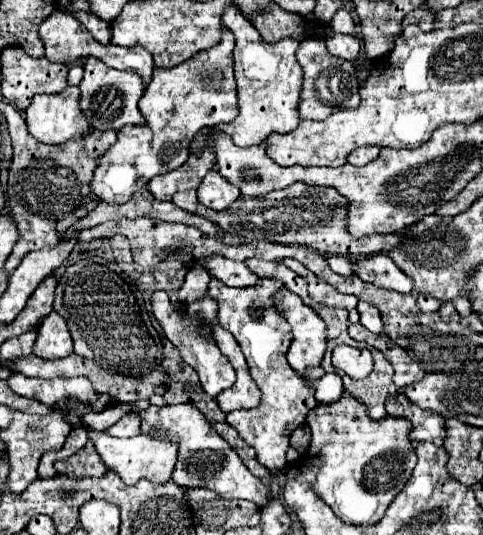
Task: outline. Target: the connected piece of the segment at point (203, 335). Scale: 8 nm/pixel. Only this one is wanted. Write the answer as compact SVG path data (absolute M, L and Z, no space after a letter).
M157 291L151 297L151 311L155 315L155 319L159 321L165 337L179 349L181 359L191 365L201 379L201 385L205 389L207 395L217 397L223 389L231 387L235 383L235 371L229 363L229 359L219 351L215 339L213 339L213 327L205 327L205 323L201 323L201 317L191 317L187 315L187 307L175 307L165 291Z

